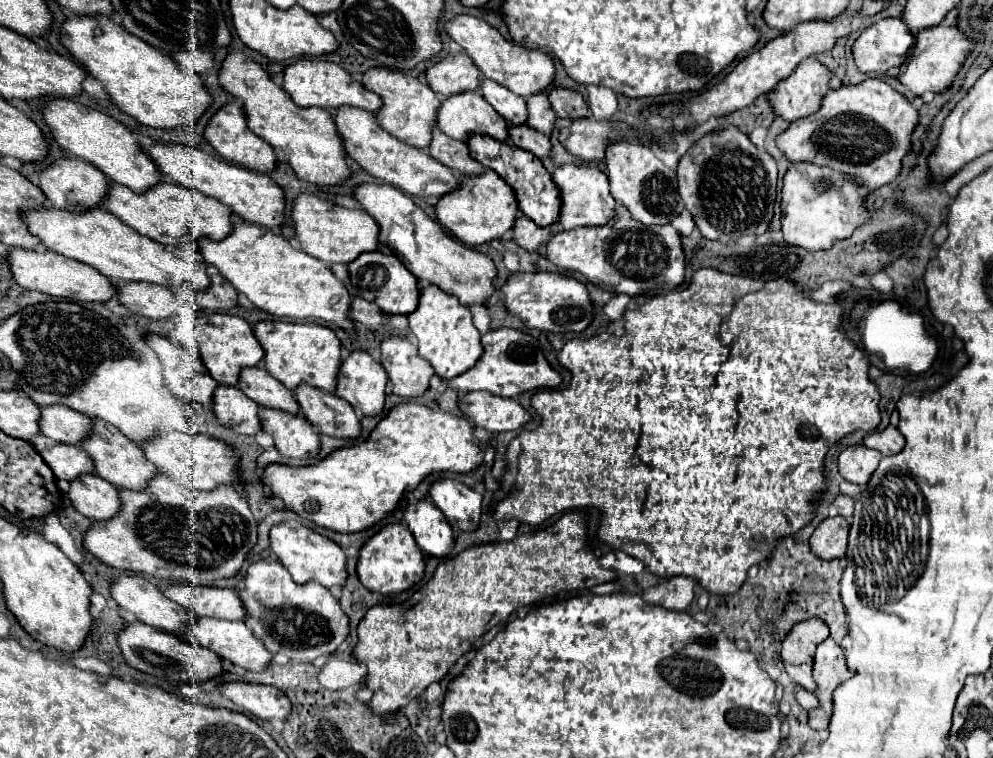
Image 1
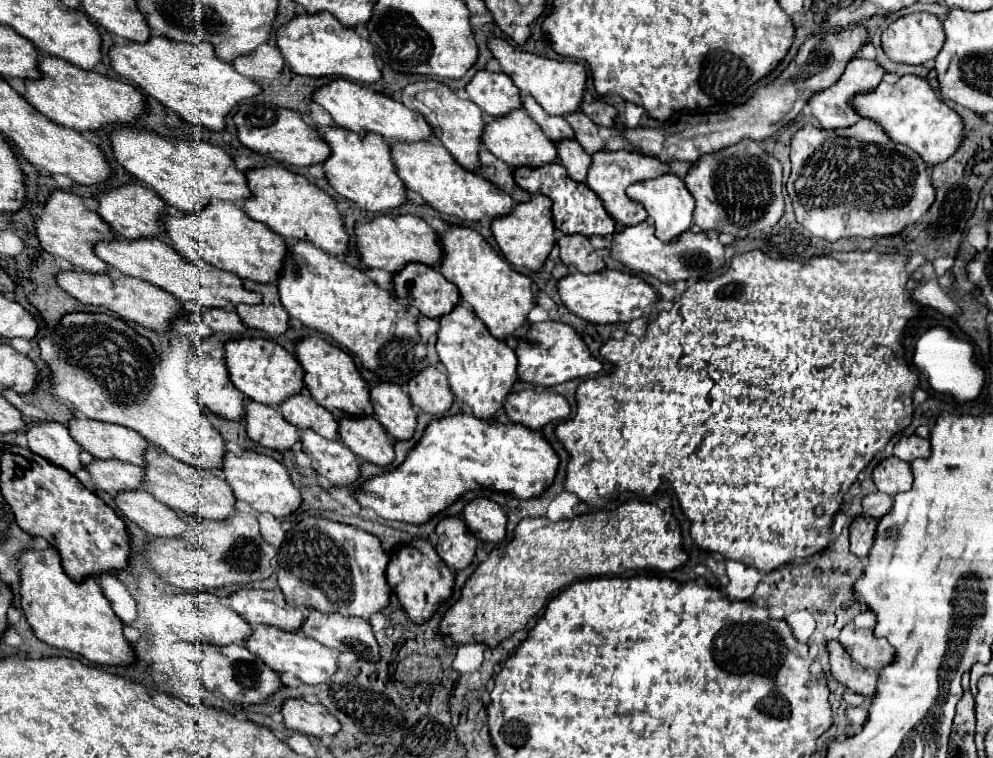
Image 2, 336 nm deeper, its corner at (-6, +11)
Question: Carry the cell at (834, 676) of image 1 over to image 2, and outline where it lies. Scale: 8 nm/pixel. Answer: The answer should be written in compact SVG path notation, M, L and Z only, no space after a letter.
M848 623L838 641L850 653L852 661L866 669L882 669L894 657L894 647L886 639L876 639L872 629L860 629L854 623Z

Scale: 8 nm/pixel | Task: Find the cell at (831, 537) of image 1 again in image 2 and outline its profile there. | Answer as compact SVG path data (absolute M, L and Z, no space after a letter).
M856 517L850 525L850 551L856 557L866 557L870 551L870 545L874 541L874 531L876 531L876 519L874 517Z

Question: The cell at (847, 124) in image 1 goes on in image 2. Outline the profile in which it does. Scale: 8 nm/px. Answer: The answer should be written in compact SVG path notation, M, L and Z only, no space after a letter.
M902 75L896 83L882 81L878 89L860 95L854 111L860 117L878 123L894 143L902 143L914 149L928 165L946 161L958 149L964 135L958 113L936 97L926 79L920 79L916 75Z

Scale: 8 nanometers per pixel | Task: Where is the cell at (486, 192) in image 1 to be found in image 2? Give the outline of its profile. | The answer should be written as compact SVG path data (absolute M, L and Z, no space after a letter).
M532 195L530 201L514 205L514 209L508 215L494 217L492 219L492 235L504 253L504 257L516 265L516 267L526 267L530 271L538 271L548 257L552 245L556 243L554 237L554 223L552 223L552 213L550 213L552 201L544 195Z

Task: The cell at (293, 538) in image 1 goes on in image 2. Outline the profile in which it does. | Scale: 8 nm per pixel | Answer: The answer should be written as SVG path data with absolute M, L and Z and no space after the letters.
M308 517L286 533L278 551L278 585L294 607L306 605L322 613L334 611L368 619L388 605L390 587L384 575L388 559L372 533L330 519Z

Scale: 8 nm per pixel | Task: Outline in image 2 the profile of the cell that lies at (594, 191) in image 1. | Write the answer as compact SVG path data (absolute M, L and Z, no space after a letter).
M598 151L592 155L592 165L586 175L586 185L602 199L604 209L610 213L610 217L616 221L618 227L630 227L630 225L638 225L638 223L646 221L648 215L644 213L644 207L640 203L628 199L626 187L634 181L652 179L666 171L668 171L668 165L664 165L662 161L658 161L654 157L640 155L636 151Z

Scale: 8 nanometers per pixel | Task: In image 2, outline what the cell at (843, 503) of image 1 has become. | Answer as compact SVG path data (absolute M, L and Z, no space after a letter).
M880 491L864 495L862 497L862 509L864 509L864 515L878 519L892 509L892 497L886 493L880 493Z

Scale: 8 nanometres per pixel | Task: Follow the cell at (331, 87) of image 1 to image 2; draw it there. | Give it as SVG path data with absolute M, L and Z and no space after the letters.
M334 79L334 81L318 87L312 93L312 99L316 103L320 103L332 115L334 123L338 123L346 129L352 129L356 133L372 131L372 133L380 133L392 141L422 141L432 135L430 125L424 121L424 117L418 115L418 111L412 111L406 105L398 103L396 99L392 99L384 93L378 93L370 87L364 87L360 83L354 83L354 81Z

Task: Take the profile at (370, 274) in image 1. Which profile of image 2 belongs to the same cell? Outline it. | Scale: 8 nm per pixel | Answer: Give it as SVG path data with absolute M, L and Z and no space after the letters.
M408 263L394 273L394 293L432 319L450 313L460 301L458 289L438 269L424 263Z

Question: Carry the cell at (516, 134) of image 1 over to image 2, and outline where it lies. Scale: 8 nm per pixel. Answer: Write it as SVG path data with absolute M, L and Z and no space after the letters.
M576 139L558 141L556 151L558 151L558 163L562 163L566 167L570 177L574 181L584 181L586 171L592 163L592 157L586 155L586 151L580 147L580 143Z

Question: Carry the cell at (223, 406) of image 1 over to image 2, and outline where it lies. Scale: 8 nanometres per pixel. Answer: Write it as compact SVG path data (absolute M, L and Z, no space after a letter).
M246 401L244 409L246 409L244 421L248 437L254 439L256 443L276 451L286 451L300 441L296 425L290 425L278 413L278 409L270 405L258 405L256 401Z

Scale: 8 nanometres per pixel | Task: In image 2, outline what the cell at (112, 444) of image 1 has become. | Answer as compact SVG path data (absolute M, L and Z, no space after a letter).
M148 445L148 449L144 451L144 489L148 493L152 493L160 503L168 505L174 511L180 513L188 513L188 515L196 515L200 519L226 519L234 513L234 493L230 489L230 485L216 477L212 471L204 471L204 469L194 469L192 465L186 465L174 457L170 457L168 453L164 453L162 449L158 449L156 445Z

